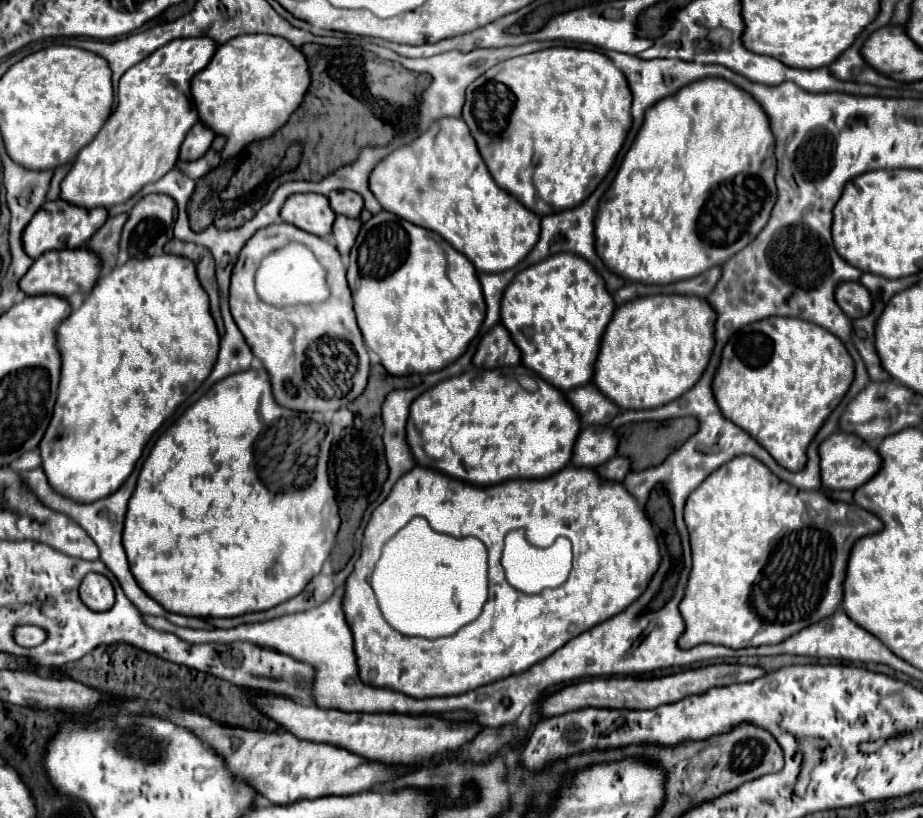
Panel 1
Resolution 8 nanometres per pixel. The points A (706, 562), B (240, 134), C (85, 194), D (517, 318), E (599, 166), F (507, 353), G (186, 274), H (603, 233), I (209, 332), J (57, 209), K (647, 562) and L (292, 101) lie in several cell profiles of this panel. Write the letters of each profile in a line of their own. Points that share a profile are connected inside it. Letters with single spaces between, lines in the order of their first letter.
A
B L
C
D
E
F
G I
H
J
K

